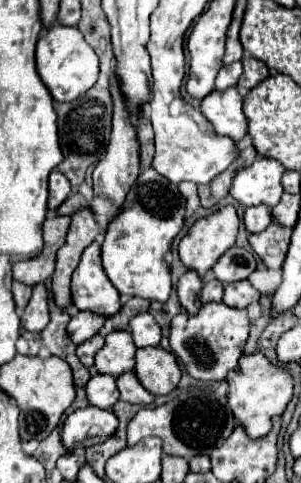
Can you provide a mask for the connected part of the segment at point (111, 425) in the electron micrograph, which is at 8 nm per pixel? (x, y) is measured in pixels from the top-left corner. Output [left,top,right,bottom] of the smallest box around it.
[61,406,117,452]

